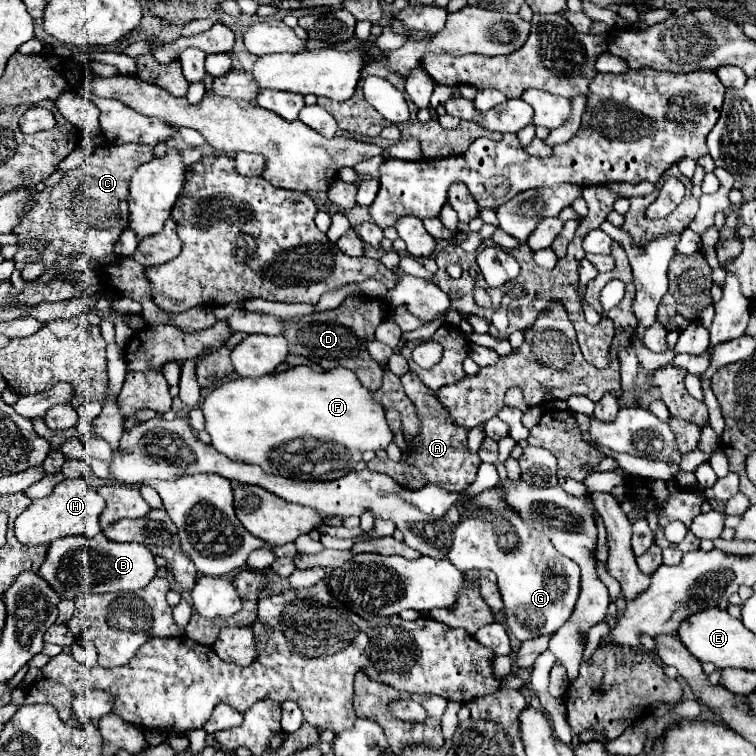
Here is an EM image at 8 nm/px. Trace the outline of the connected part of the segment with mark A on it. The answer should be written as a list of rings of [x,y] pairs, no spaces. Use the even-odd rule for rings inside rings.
[[[412,370],[406,372],[402,376],[402,386],[404,386],[406,396],[414,402],[416,416],[422,424],[420,434],[410,442],[410,452],[406,454],[406,458],[400,458],[398,462],[392,462],[390,458],[386,458],[386,460],[374,458],[368,462],[368,470],[388,474],[390,478],[394,478],[400,486],[404,486],[408,490],[418,490],[418,488],[424,488],[426,484],[436,484],[448,492],[460,492],[462,488],[466,488],[468,484],[474,482],[476,470],[480,466],[478,454],[472,454],[466,448],[468,430],[462,426],[454,426],[450,422],[448,412],[436,400],[436,392],[426,388],[420,382],[420,378],[416,376],[416,372],[412,372]]]

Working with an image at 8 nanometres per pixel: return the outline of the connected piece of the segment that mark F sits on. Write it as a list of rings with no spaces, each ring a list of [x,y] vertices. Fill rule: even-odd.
[[[294,366],[286,372],[274,372],[262,378],[236,378],[236,380],[228,380],[220,386],[216,386],[202,402],[202,414],[206,420],[206,432],[212,436],[212,446],[226,454],[230,460],[236,462],[246,462],[246,464],[258,464],[262,466],[262,470],[266,474],[276,474],[276,476],[284,476],[284,478],[292,478],[292,480],[336,480],[346,476],[348,472],[354,470],[354,466],[362,460],[362,452],[366,450],[380,450],[386,448],[392,442],[392,432],[386,424],[384,418],[384,408],[380,404],[376,404],[372,400],[372,394],[358,382],[356,374],[348,368],[334,368],[334,370],[326,370],[326,372],[314,372],[310,366]]]

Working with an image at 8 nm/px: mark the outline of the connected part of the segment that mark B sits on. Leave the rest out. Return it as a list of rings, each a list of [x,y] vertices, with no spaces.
[[[102,532],[94,538],[66,536],[54,540],[48,548],[46,560],[38,570],[38,576],[46,580],[62,598],[74,598],[80,592],[118,592],[144,588],[156,574],[152,552],[142,544],[118,544],[108,540]]]

